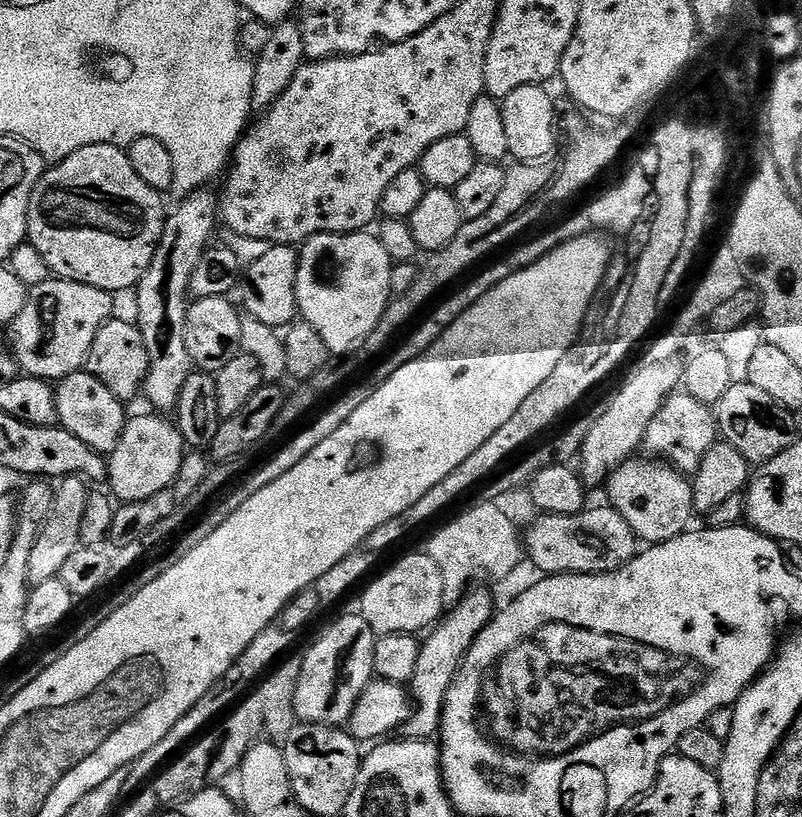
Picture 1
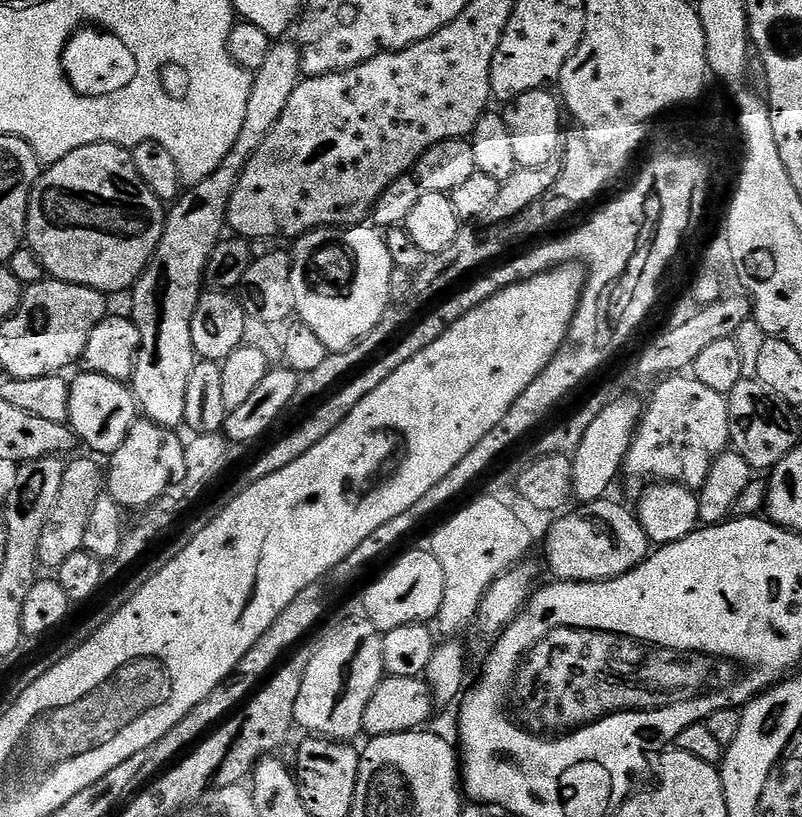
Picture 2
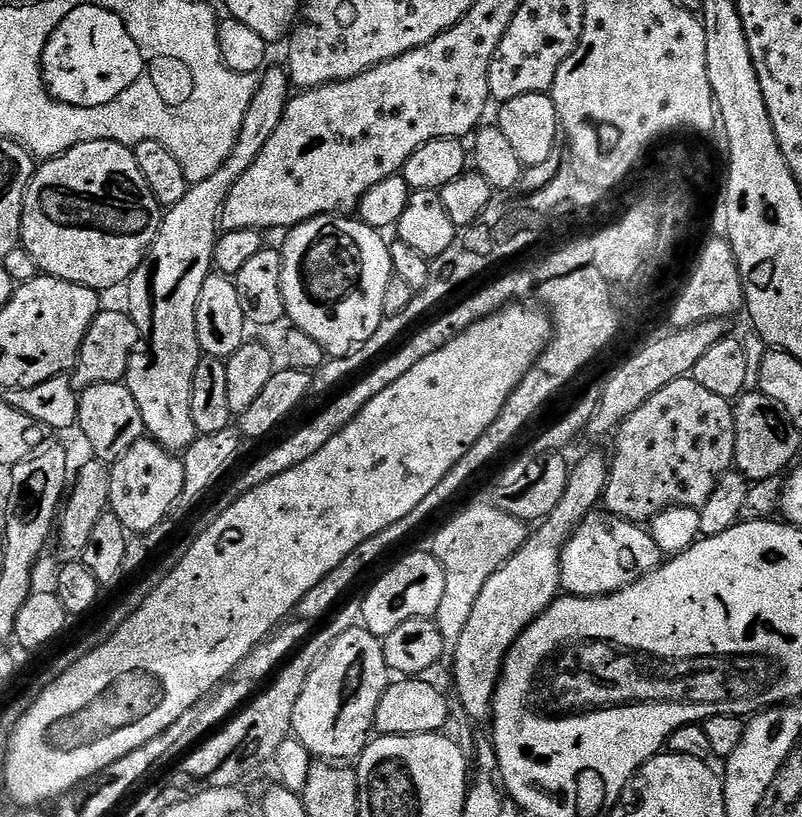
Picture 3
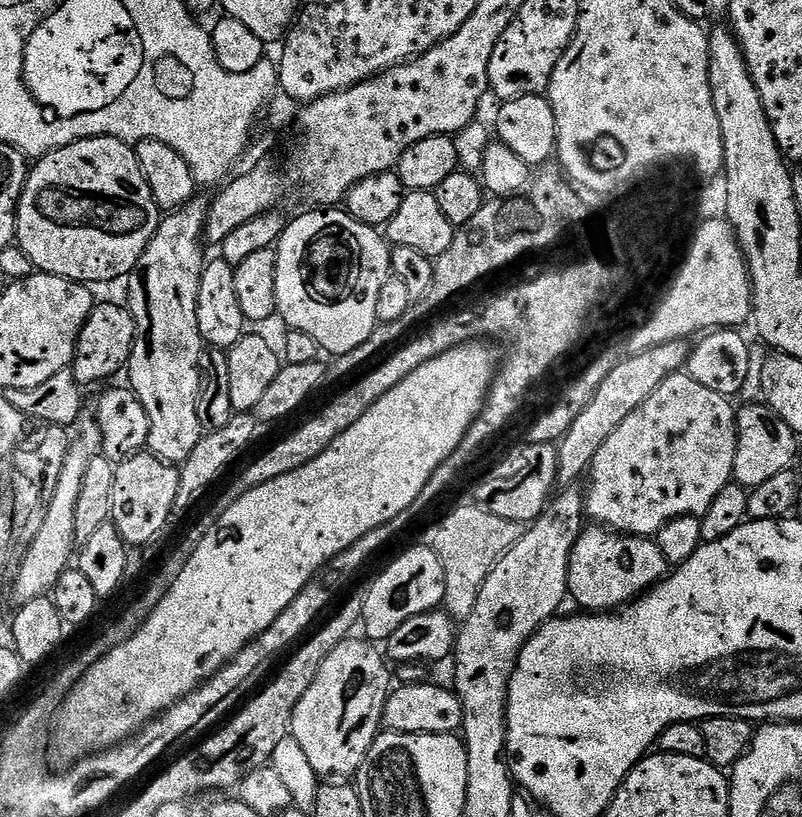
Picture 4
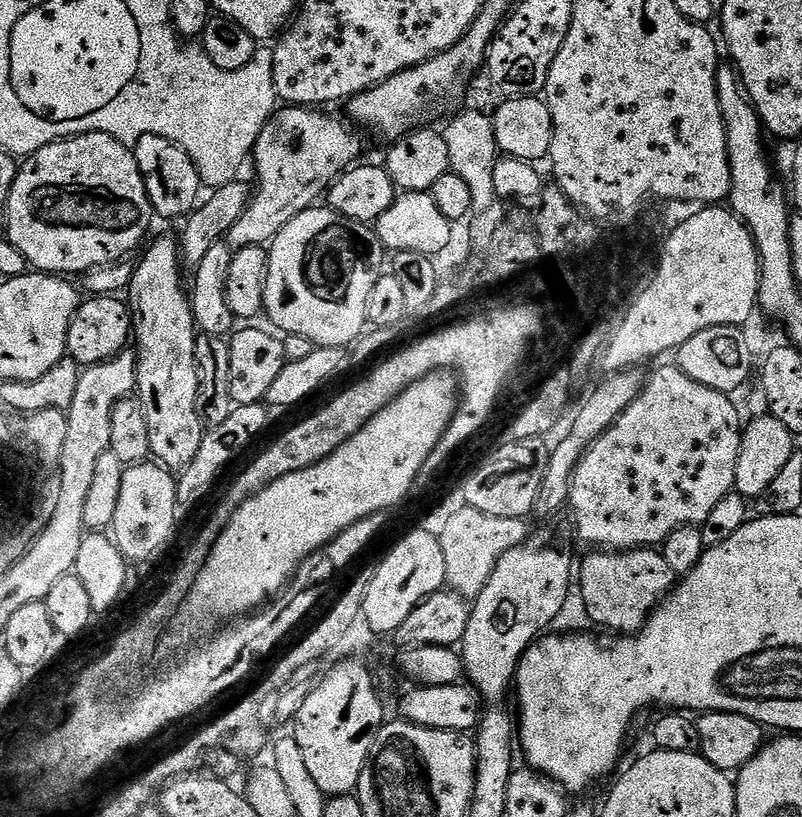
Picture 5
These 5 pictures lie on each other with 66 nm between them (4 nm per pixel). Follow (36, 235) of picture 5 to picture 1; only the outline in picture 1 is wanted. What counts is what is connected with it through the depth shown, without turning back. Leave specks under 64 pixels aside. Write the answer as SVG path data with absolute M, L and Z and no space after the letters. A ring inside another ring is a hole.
M114 144L86 146L66 159L53 163L36 184L28 211L28 238L42 258L46 258L49 273L62 280L82 282L98 290L119 294L135 289L146 274L164 233L165 197L154 191L130 166L123 147Z

